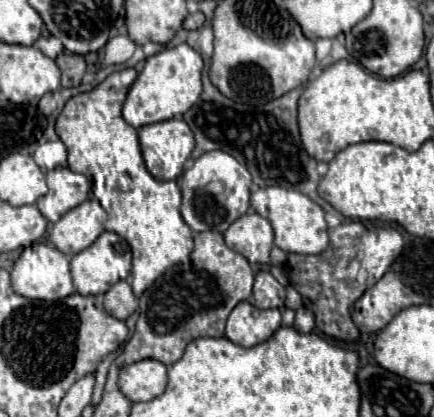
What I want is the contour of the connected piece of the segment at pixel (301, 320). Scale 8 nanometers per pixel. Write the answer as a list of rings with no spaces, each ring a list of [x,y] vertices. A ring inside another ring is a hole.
[[[299,308],[293,328],[297,328],[297,332],[313,332],[313,328],[315,328],[313,312],[307,310],[307,308]]]

